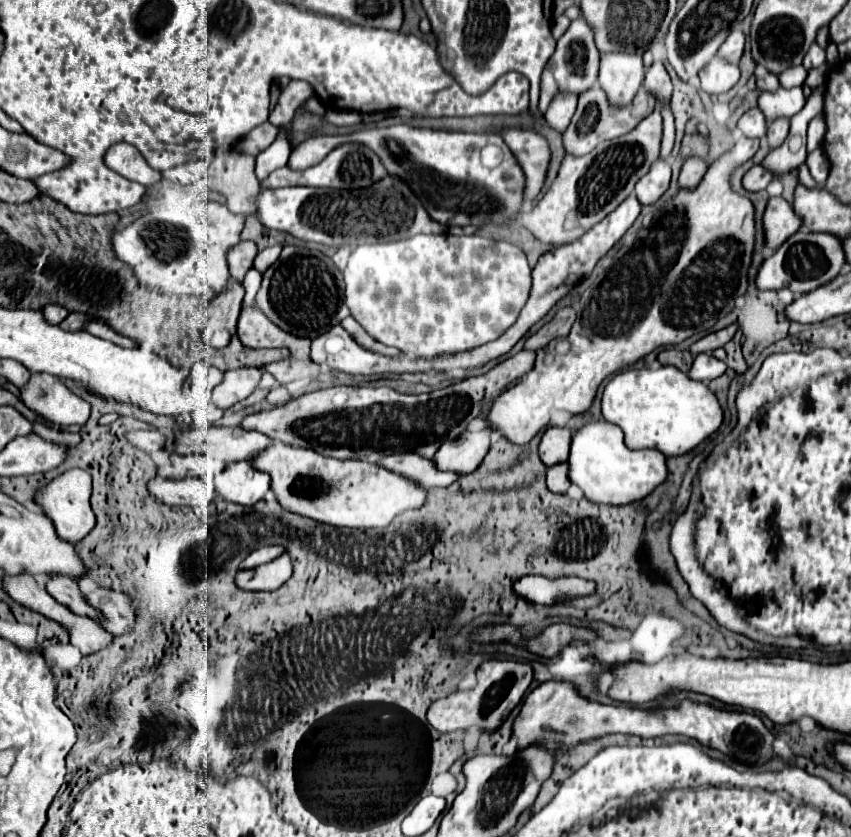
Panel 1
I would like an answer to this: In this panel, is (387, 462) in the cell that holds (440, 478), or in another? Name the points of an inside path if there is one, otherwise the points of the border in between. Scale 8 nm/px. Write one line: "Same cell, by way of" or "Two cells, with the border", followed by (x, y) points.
Same cell, by way of (413, 471)

